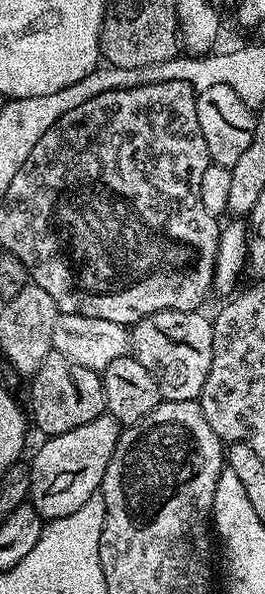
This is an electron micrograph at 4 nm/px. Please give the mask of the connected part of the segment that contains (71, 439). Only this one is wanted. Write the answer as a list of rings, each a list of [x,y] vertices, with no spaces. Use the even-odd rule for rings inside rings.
[[[102,414],[84,426],[75,426],[67,434],[42,439],[41,449],[31,459],[31,486],[28,503],[41,515],[42,521],[67,518],[91,498],[91,494],[101,491],[103,474],[115,446],[119,442],[123,428],[114,416]]]

